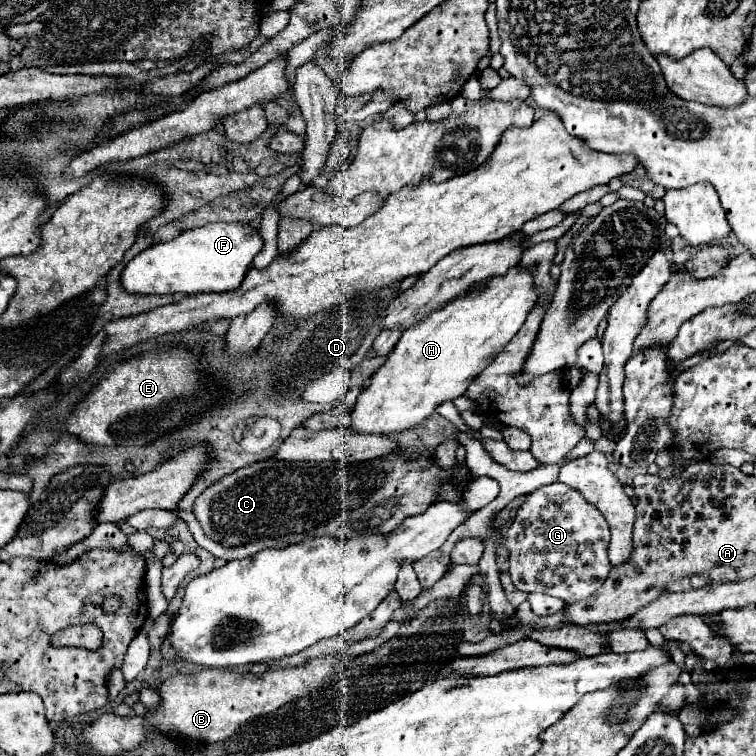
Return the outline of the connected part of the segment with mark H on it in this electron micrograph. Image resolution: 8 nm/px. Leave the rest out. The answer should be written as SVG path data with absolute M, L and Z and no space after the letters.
M516 267L510 273L492 277L486 283L486 289L480 295L460 297L450 305L438 309L430 317L418 321L412 329L406 329L396 343L394 351L388 355L386 363L370 377L368 385L358 395L358 401L352 409L352 423L350 431L354 433L378 433L378 435L392 435L398 431L412 429L428 419L442 403L452 401L468 389L468 385L478 377L506 347L506 343L518 333L524 325L528 311L536 301L536 293L532 289L532 275L528 271L518 271Z

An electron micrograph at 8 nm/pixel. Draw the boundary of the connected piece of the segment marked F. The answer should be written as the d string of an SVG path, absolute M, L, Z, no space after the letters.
M212 223L182 231L178 237L156 243L130 259L120 275L122 289L132 295L198 295L238 289L254 255L262 249L258 229L240 223Z

